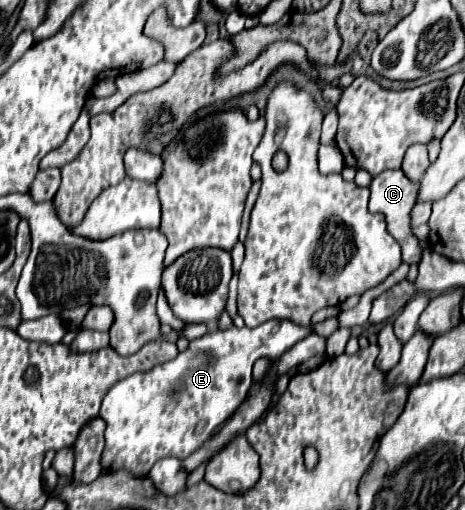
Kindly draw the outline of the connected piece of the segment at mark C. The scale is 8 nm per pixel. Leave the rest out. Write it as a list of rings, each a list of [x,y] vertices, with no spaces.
[[[385,170],[381,172],[377,178],[373,178],[371,186],[371,198],[369,198],[369,210],[373,214],[383,214],[385,222],[389,226],[389,234],[393,234],[393,238],[397,242],[401,242],[403,246],[403,262],[411,264],[419,264],[421,262],[421,248],[417,238],[411,234],[411,208],[417,202],[417,194],[419,194],[419,182],[411,182],[401,170]]]

